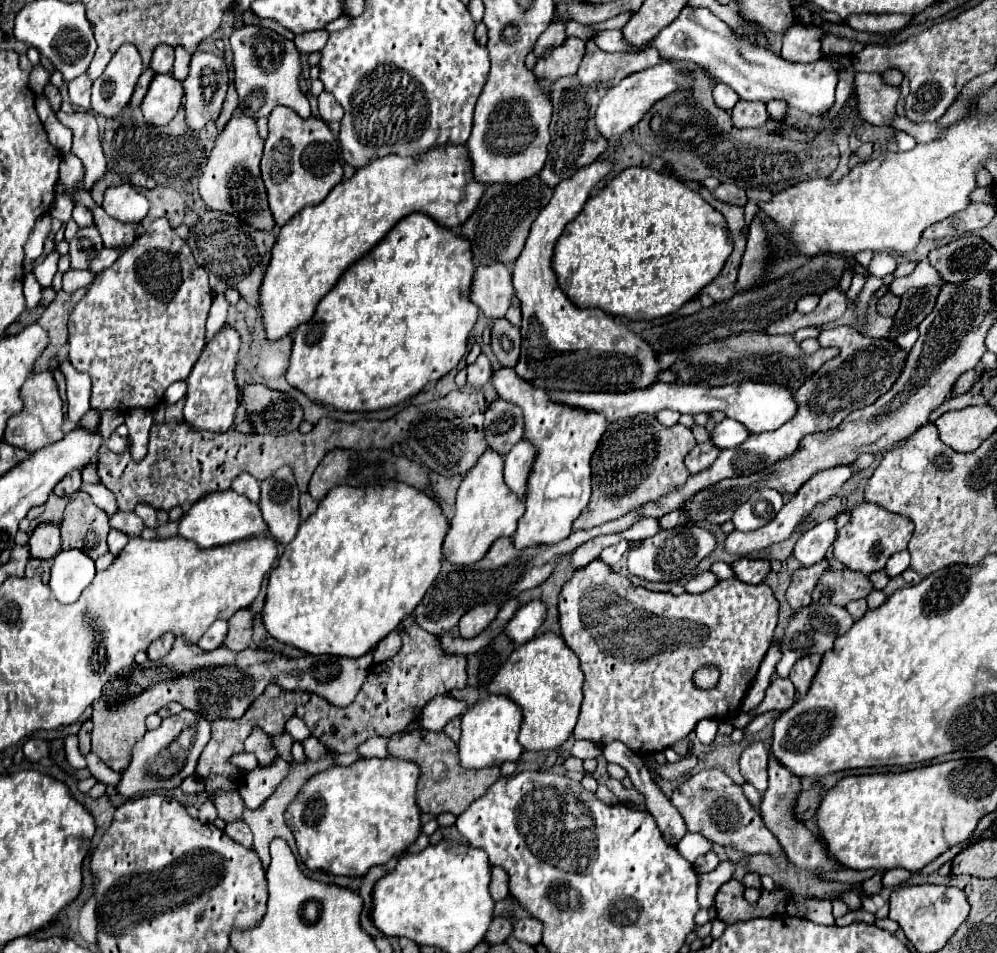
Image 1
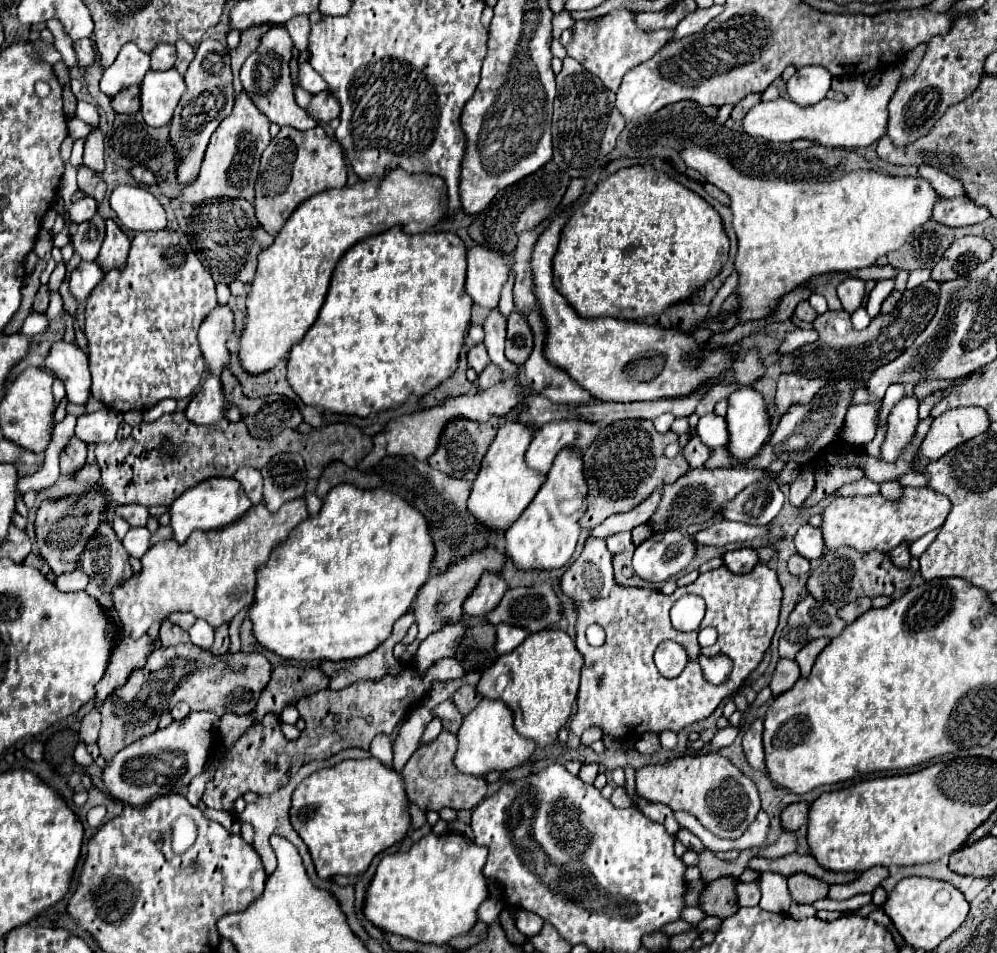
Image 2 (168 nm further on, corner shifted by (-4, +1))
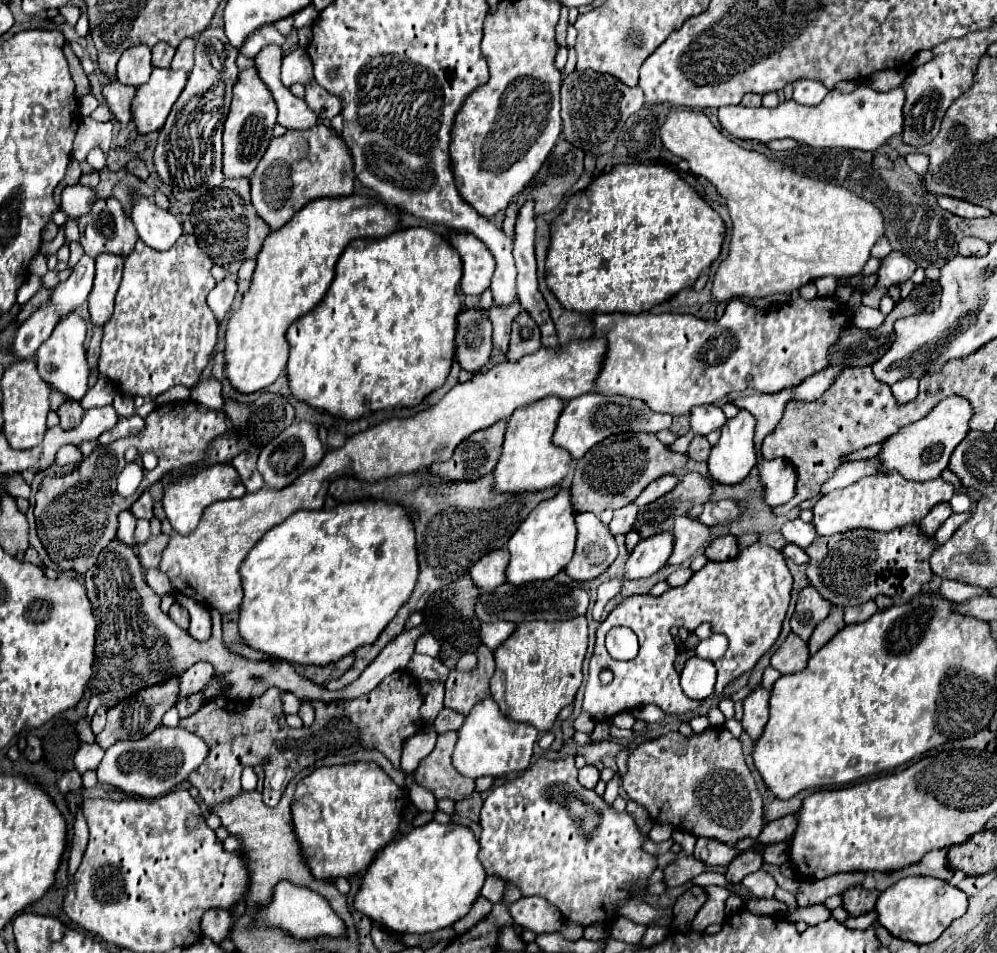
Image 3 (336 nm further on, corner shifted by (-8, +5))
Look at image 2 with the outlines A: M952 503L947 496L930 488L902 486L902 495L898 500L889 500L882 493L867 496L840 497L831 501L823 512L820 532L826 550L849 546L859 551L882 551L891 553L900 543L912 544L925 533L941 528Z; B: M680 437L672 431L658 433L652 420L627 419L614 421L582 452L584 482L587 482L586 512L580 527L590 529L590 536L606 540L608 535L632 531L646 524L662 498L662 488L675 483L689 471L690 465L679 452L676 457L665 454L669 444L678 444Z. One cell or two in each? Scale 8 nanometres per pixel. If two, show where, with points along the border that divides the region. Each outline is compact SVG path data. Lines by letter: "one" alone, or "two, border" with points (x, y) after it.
A: one
B: two, border (661, 488), (655, 489), (629, 510), (610, 514), (592, 530)

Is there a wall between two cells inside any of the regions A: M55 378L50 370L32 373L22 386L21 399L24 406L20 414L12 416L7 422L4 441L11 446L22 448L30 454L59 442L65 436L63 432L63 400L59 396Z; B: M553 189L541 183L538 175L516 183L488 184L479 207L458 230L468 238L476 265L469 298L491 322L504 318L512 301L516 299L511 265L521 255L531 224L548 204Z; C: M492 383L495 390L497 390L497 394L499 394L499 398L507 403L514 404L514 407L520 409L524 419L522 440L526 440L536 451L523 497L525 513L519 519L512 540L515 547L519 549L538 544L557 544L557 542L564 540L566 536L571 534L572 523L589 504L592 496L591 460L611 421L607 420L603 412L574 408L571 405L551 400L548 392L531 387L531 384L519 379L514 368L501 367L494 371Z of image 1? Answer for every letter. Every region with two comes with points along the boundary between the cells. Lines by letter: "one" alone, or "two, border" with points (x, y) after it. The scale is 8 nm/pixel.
A: one
B: two, border (476, 265), (502, 262), (510, 266)
C: one

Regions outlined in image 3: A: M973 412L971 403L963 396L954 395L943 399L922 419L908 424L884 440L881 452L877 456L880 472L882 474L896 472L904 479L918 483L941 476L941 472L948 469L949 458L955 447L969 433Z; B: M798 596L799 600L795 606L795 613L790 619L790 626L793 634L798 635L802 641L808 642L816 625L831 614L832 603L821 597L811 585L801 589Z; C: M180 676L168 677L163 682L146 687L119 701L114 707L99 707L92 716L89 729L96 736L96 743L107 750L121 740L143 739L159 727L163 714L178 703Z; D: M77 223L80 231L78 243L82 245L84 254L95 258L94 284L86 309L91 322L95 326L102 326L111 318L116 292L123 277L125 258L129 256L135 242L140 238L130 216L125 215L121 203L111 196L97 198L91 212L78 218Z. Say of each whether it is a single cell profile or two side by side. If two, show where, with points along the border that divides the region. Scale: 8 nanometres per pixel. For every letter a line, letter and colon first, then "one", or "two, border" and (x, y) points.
A: one
B: one
C: two, border (108, 708), (105, 711), (104, 726), (95, 735)
D: two, border (125, 256), (105, 251), (95, 258)

